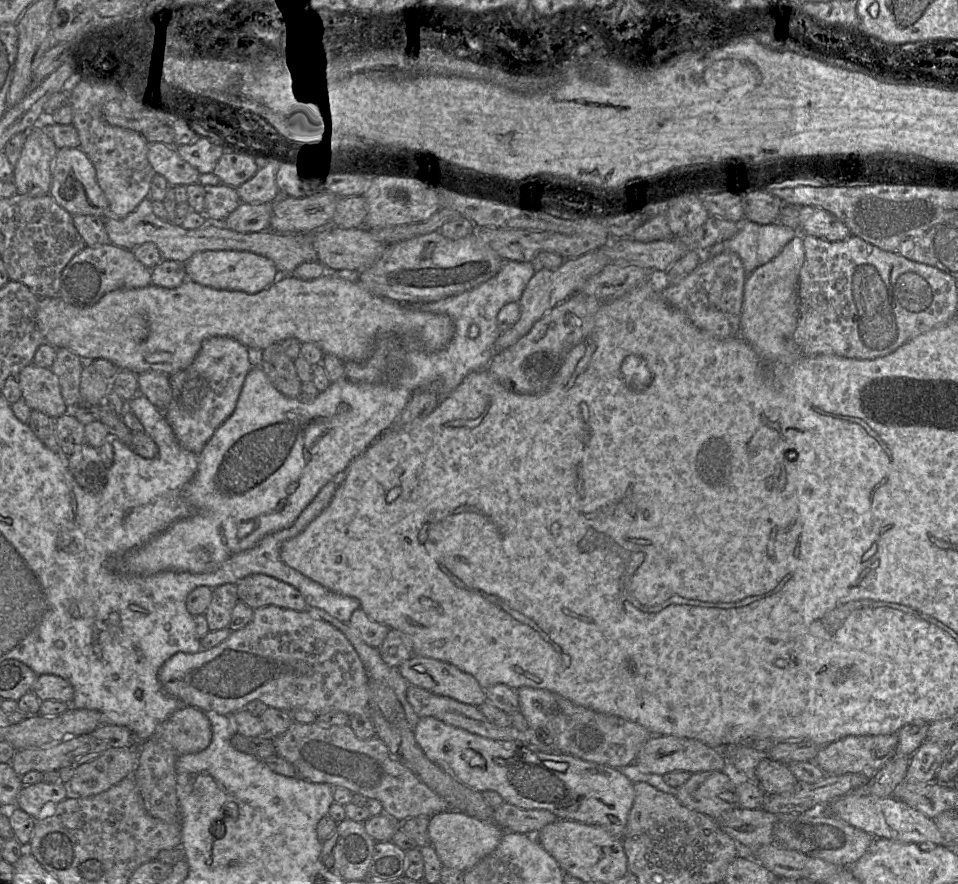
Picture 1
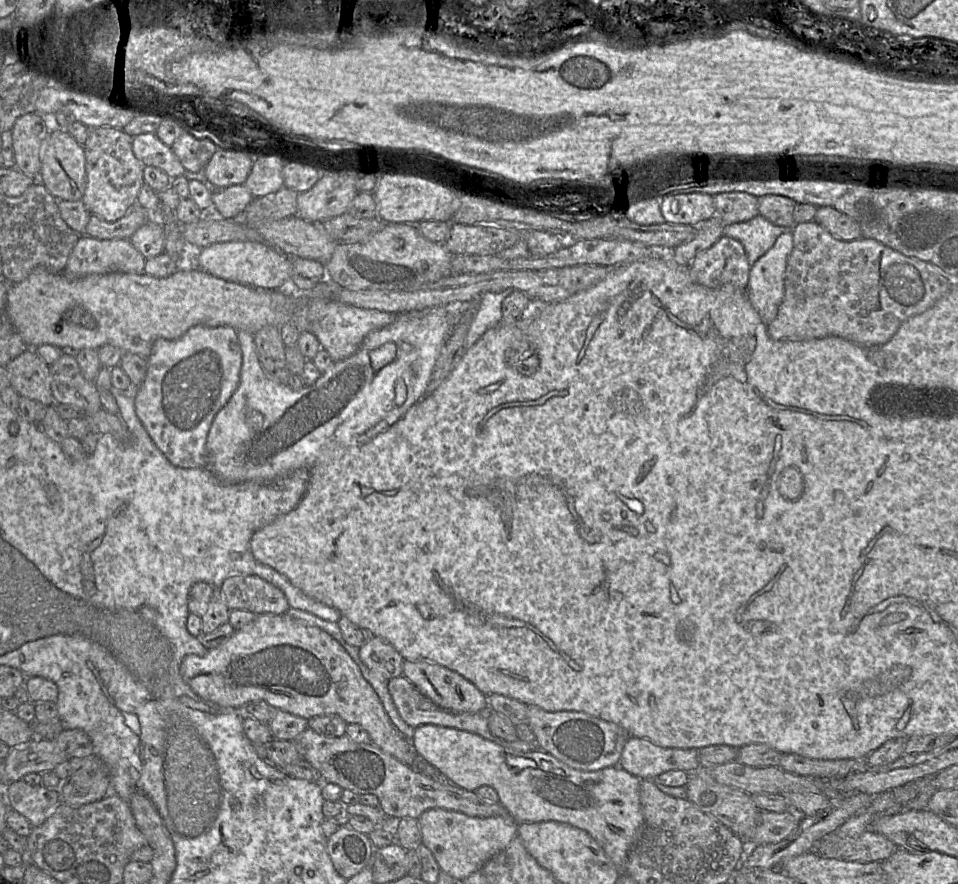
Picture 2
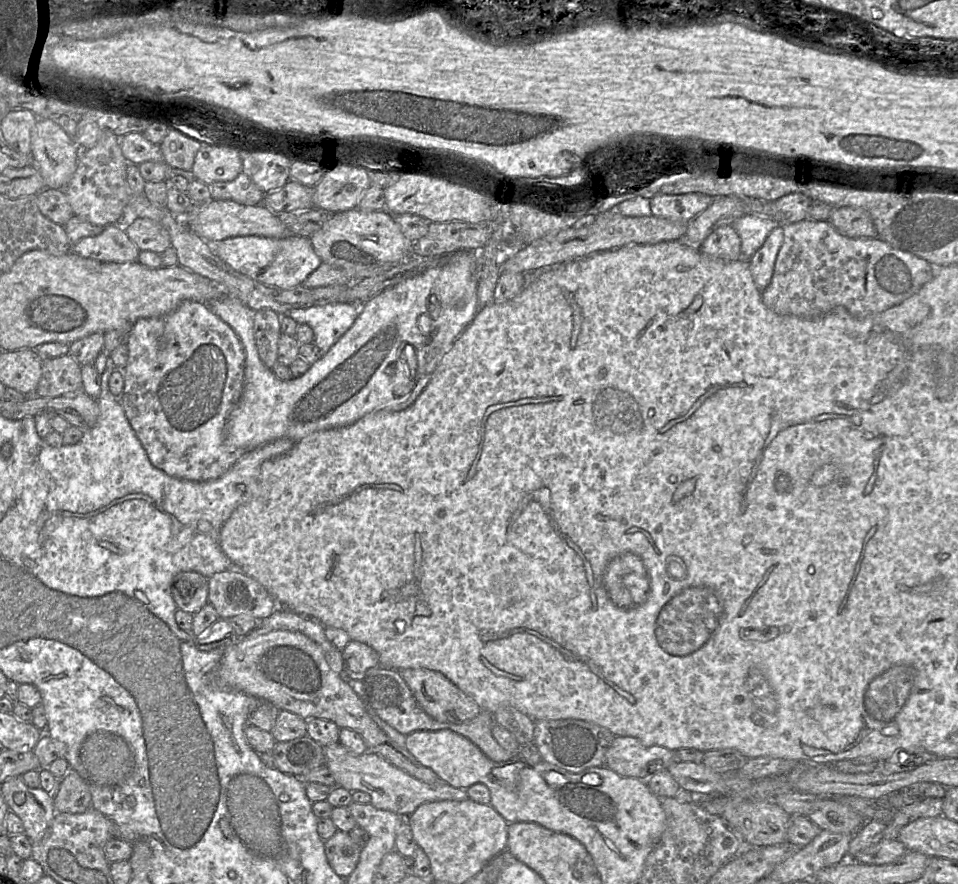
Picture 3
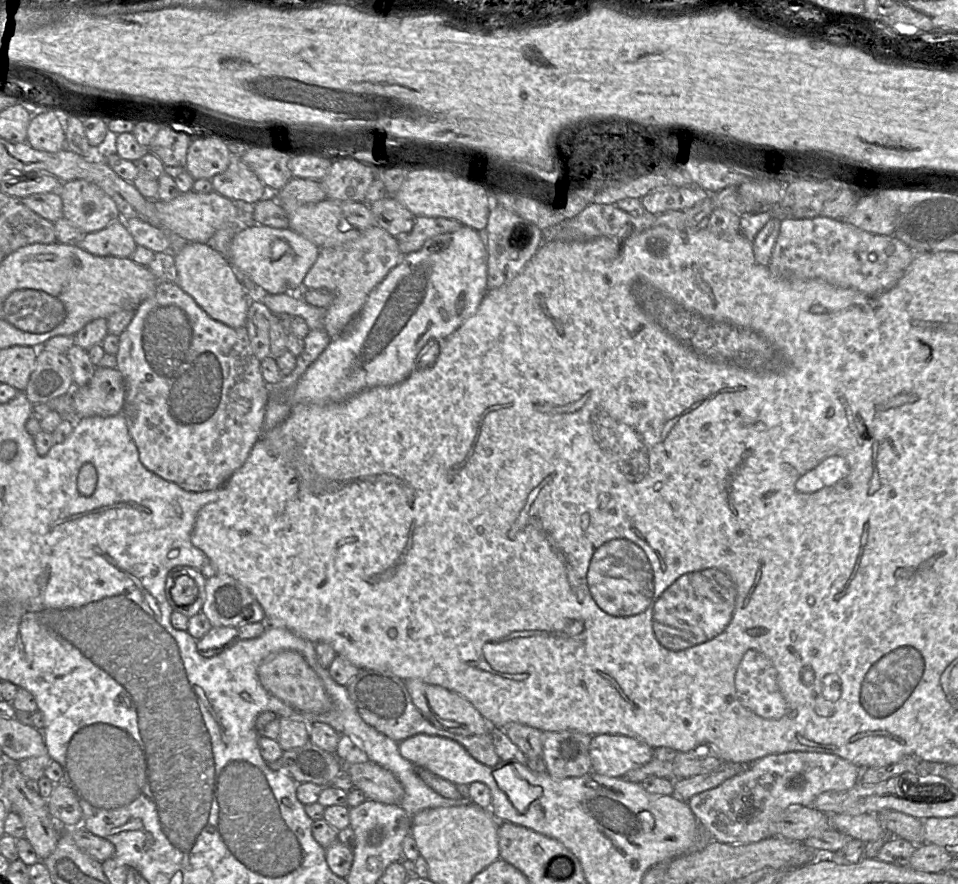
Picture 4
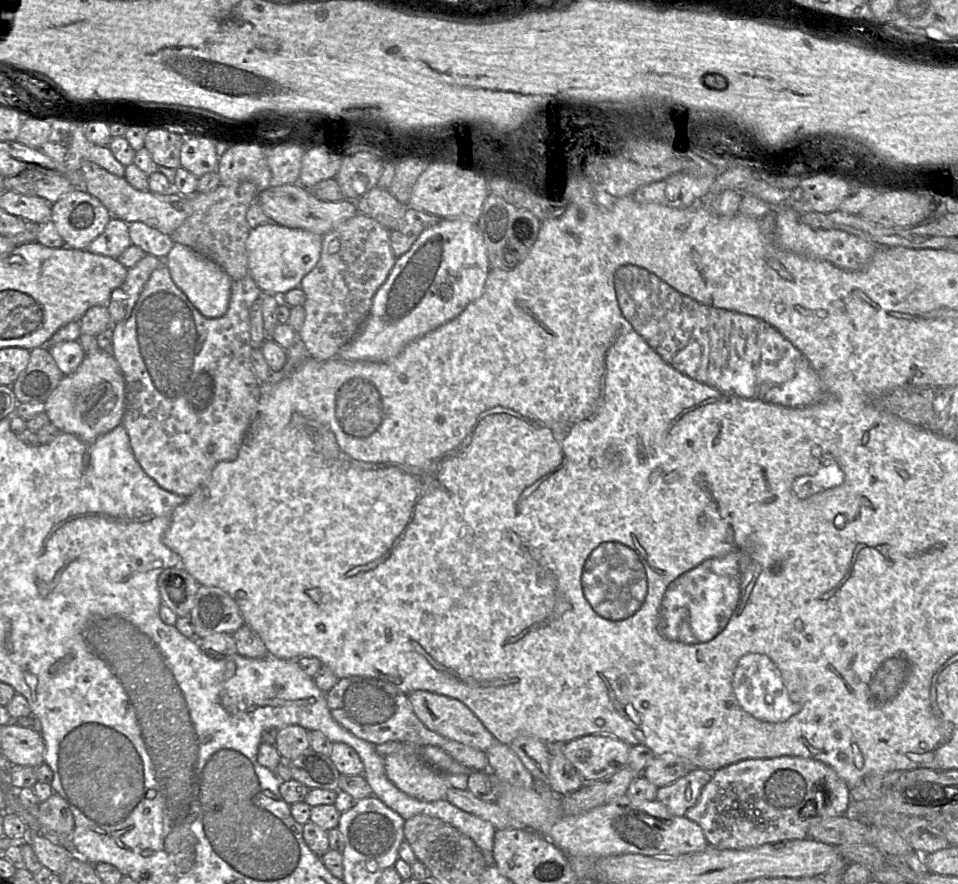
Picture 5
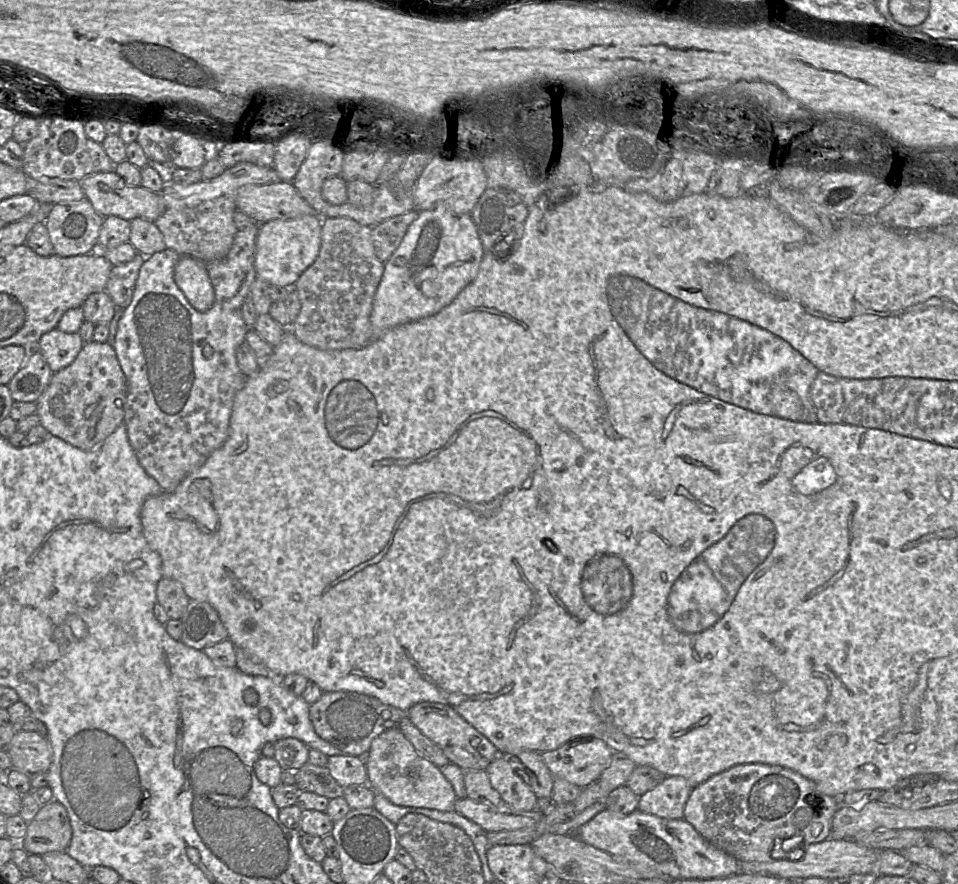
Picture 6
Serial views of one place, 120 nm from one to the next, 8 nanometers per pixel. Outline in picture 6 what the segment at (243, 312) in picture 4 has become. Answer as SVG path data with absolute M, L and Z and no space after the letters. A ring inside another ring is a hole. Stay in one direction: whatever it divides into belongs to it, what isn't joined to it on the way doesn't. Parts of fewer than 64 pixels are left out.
M182 256L174 269L174 280L190 305L198 311L209 310L215 300L205 262Z

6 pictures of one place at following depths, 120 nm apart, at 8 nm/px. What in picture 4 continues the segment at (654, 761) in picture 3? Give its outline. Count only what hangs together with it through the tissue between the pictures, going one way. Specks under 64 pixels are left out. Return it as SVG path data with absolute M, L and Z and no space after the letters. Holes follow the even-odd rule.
M599 734L592 736L589 745L591 771L607 777L624 777L633 769L639 768L654 759L654 748L635 738L619 734Z

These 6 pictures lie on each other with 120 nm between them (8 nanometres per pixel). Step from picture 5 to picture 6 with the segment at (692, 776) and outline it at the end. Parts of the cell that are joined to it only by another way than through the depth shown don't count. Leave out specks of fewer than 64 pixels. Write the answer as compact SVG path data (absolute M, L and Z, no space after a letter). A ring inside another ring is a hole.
M667 776L659 785L640 796L637 810L665 819L682 819L693 788L681 776Z

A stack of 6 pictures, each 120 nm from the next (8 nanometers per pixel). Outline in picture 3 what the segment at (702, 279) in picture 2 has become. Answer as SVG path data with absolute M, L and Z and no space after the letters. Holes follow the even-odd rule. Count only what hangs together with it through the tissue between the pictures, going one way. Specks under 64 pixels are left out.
M724 225L714 230L703 241L699 250L707 256L725 261L742 258L740 237L732 225Z

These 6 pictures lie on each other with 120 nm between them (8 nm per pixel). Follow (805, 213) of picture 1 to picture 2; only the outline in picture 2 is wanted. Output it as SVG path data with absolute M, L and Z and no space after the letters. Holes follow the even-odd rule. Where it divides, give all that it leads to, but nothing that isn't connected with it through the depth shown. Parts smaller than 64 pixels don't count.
M817 207L813 221L834 237L844 241L853 241L862 237L858 222L833 207Z

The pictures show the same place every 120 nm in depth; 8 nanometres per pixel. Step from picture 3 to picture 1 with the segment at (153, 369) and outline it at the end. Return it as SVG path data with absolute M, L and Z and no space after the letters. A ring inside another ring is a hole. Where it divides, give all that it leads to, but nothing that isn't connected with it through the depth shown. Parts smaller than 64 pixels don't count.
M213 336L202 343L194 361L185 369L169 376L172 399L163 412L180 444L199 455L216 429L233 412L247 374L255 365L253 353L237 340L226 336Z

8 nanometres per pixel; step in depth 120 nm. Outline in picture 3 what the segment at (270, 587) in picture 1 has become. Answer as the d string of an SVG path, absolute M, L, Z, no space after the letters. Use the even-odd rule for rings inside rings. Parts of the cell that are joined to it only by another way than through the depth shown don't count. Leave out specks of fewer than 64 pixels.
M227 570L209 578L208 602L216 610L219 619L230 619L236 616L249 616L256 620L268 618L279 608L268 590L251 576L240 570Z

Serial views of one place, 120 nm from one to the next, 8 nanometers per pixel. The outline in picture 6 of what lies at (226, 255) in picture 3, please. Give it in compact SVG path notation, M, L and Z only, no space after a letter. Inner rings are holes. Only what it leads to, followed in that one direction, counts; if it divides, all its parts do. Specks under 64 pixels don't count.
M317 214L275 219L260 224L255 252L257 277L270 285L293 287L300 275L316 260L321 246L322 219Z

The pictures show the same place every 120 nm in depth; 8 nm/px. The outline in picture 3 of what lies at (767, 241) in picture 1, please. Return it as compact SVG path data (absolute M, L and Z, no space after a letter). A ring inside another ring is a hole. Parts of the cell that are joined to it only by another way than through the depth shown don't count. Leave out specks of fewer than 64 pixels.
M754 214L743 215L731 225L740 237L742 258L744 259L750 259L763 245L770 232L779 226L772 217Z

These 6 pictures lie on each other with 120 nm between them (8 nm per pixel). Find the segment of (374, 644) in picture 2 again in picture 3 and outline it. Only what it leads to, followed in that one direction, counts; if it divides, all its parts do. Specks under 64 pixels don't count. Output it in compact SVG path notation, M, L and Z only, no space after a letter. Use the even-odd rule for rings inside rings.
M351 640L342 650L346 674L363 681L373 670L380 668L378 653L365 643Z

